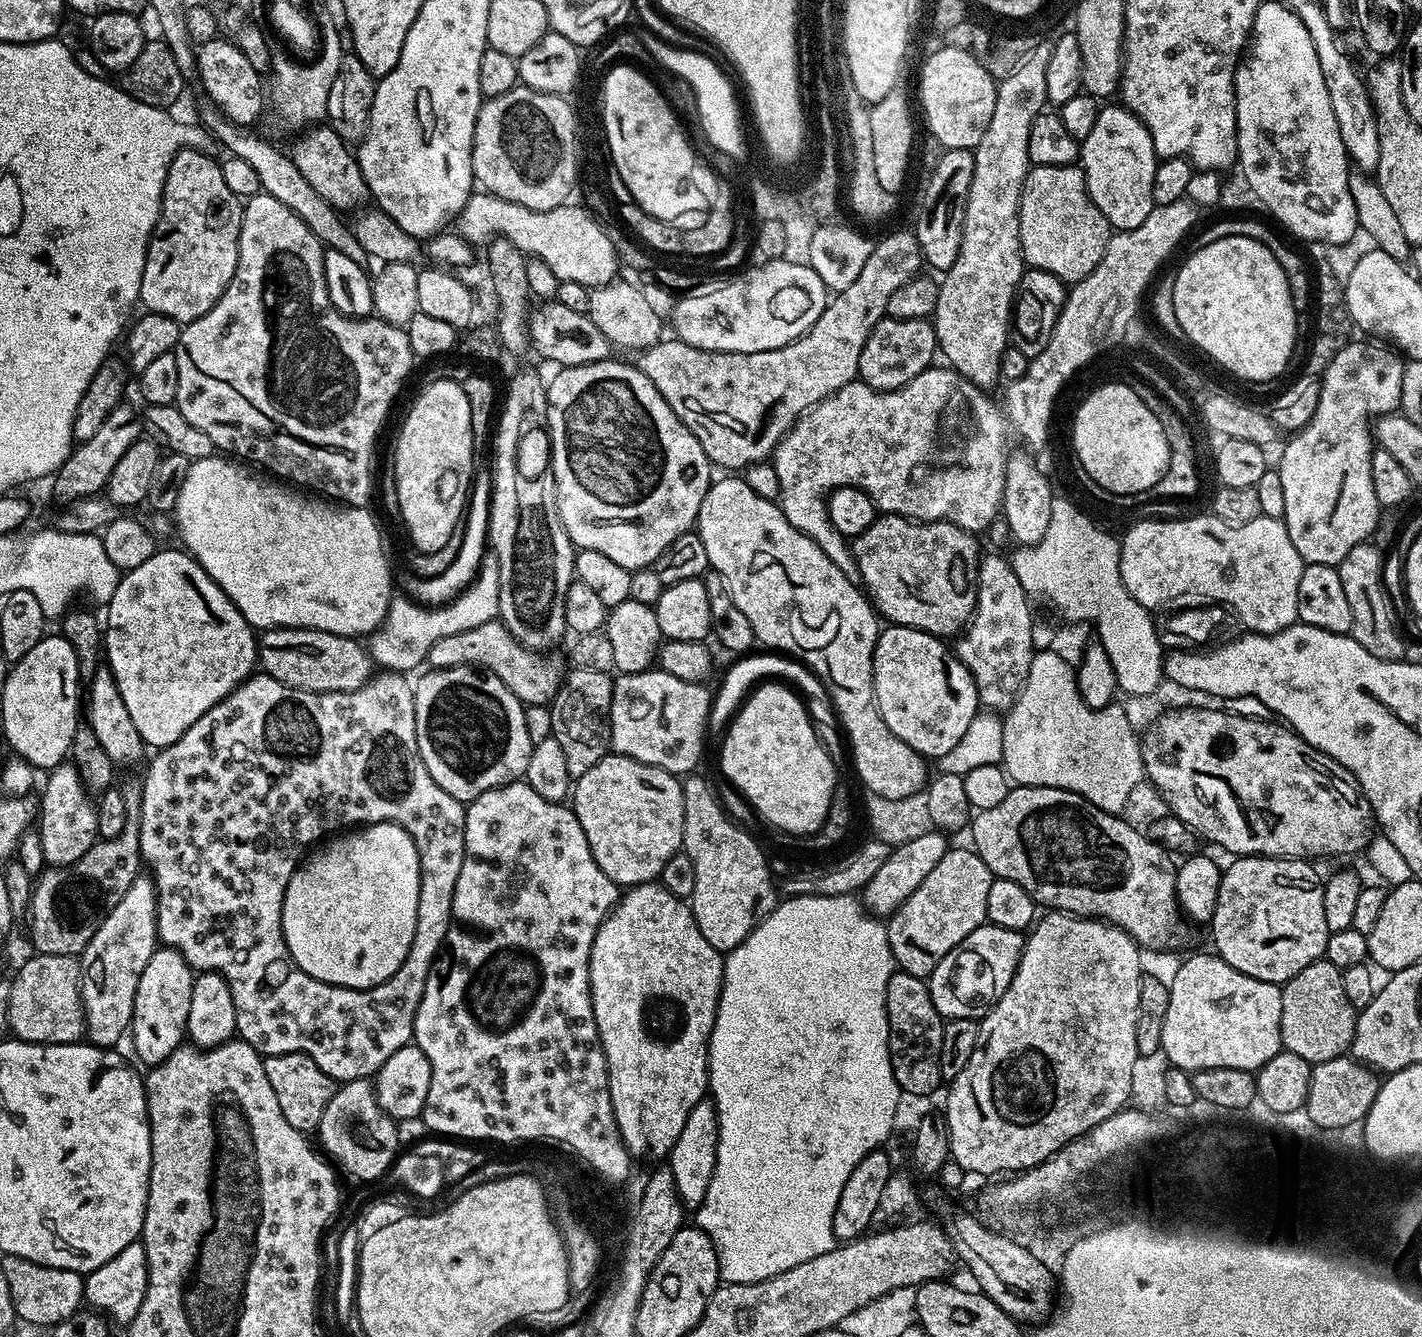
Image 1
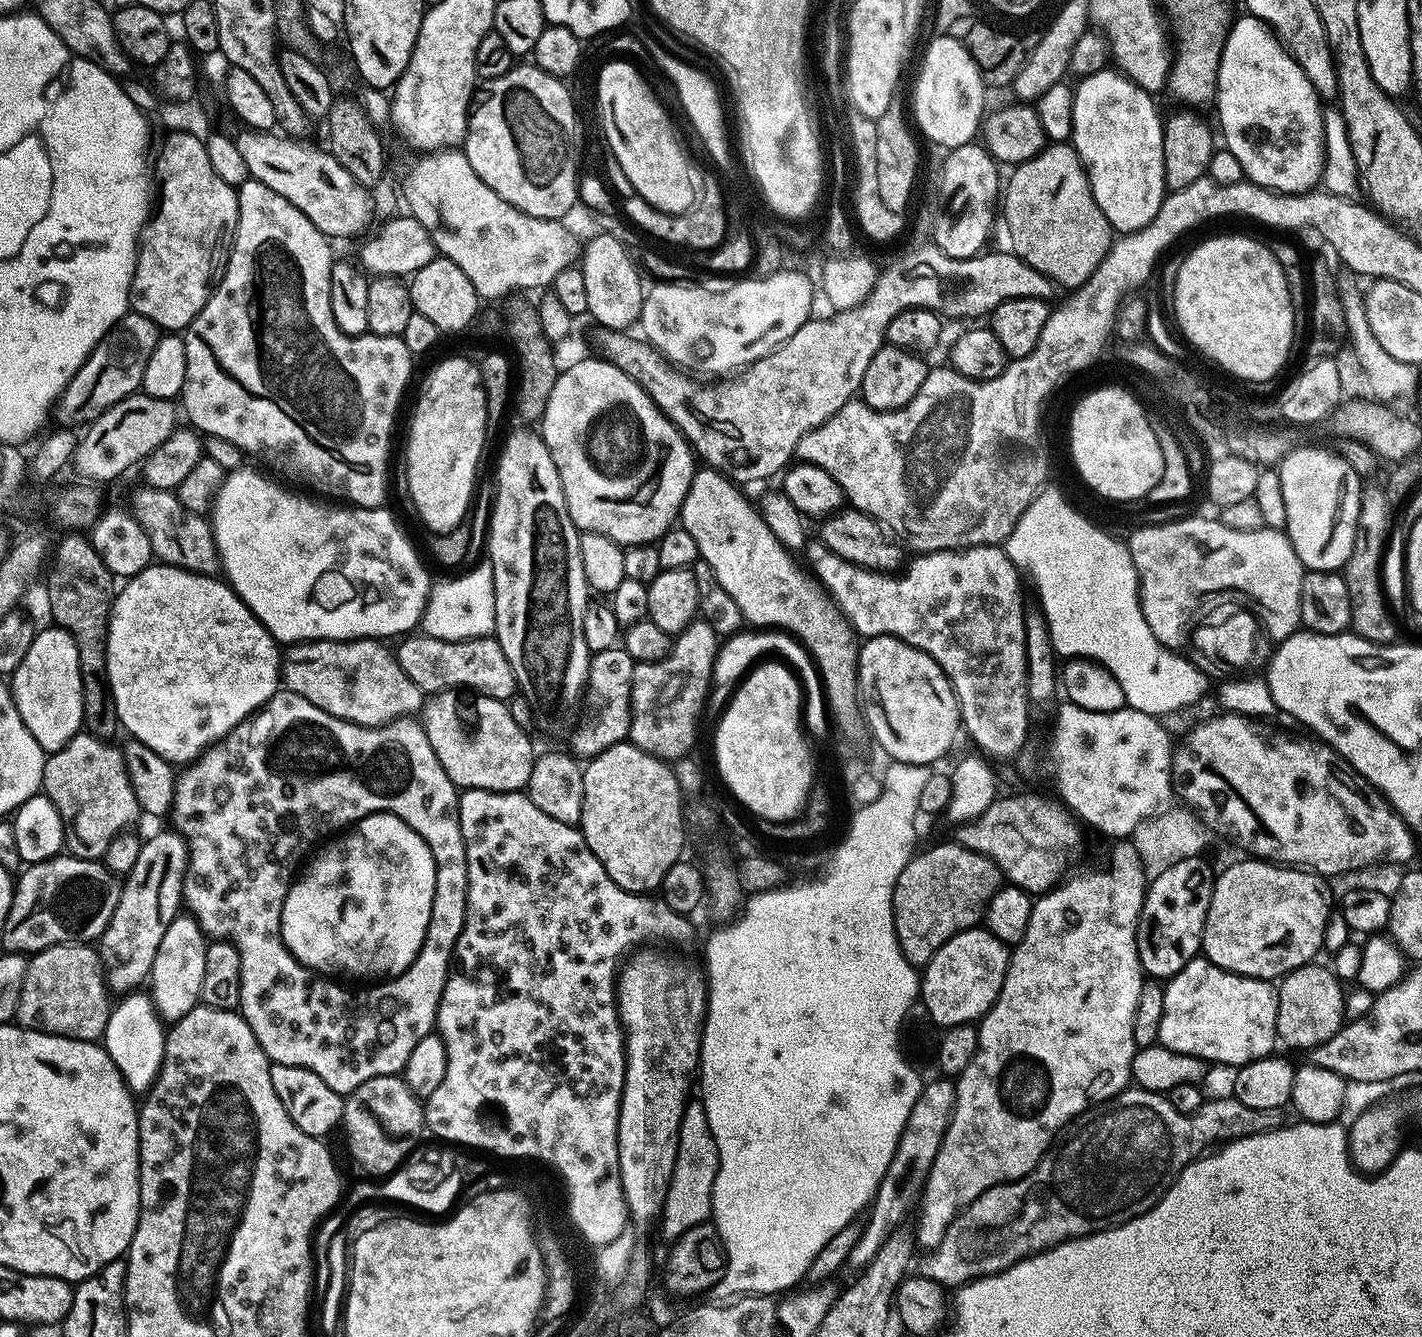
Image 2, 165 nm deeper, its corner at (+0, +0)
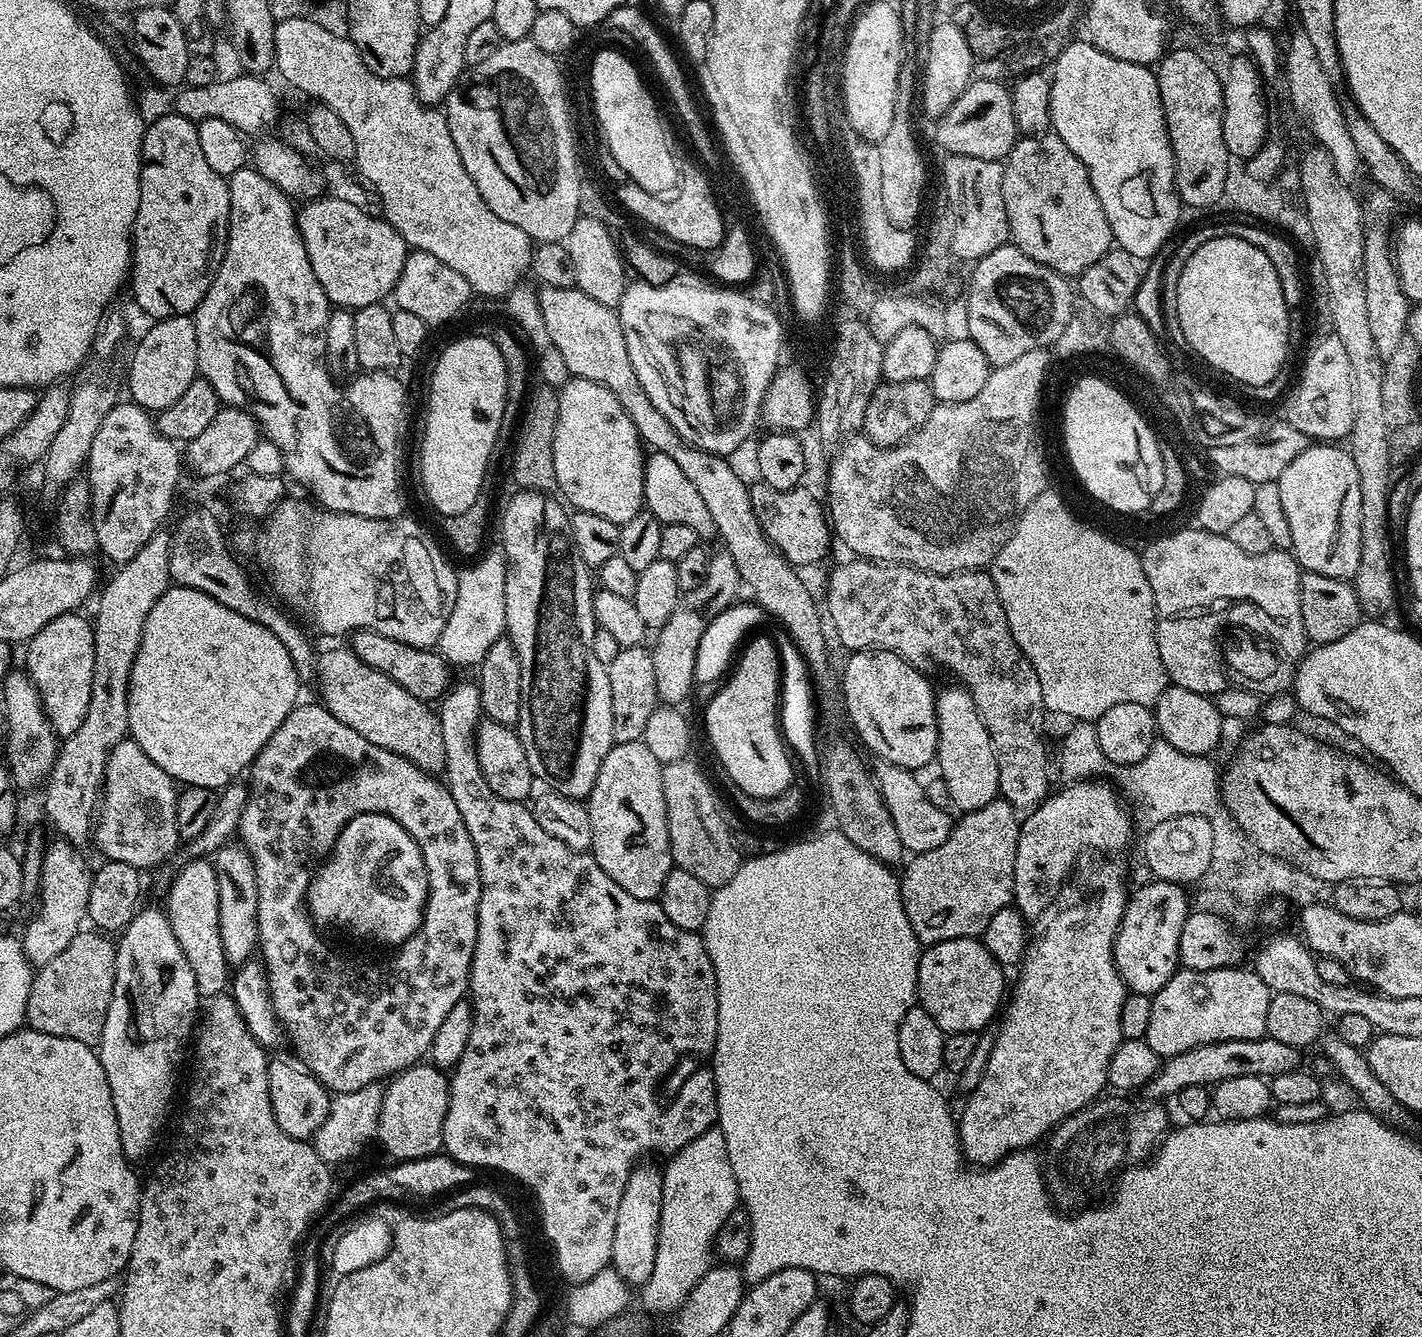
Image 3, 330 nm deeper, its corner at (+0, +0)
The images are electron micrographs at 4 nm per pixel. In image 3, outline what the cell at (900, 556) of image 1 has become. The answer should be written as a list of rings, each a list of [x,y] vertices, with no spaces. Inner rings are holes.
[[[756,482],[756,485],[753,483],[749,487],[748,493],[750,506],[754,506],[754,518],[758,518],[758,526],[762,526],[768,541],[787,558],[793,568],[797,569],[825,559],[828,547],[834,544],[834,533],[823,503],[801,487],[774,490],[774,486]]]

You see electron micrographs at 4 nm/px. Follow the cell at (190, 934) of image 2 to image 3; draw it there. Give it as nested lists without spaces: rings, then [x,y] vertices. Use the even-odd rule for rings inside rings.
[[[192,858],[189,861],[189,864],[177,874],[172,885],[168,888],[166,911],[168,913],[168,921],[170,922],[170,930],[174,930],[174,938],[178,940],[178,946],[182,946],[182,954],[186,954],[186,962],[190,962],[190,970],[194,970],[194,982],[198,982],[198,990],[201,997],[211,998],[221,995],[230,984],[230,965],[226,962],[226,954],[222,950],[222,934],[218,934],[218,878],[216,877],[216,865],[208,858]]]

